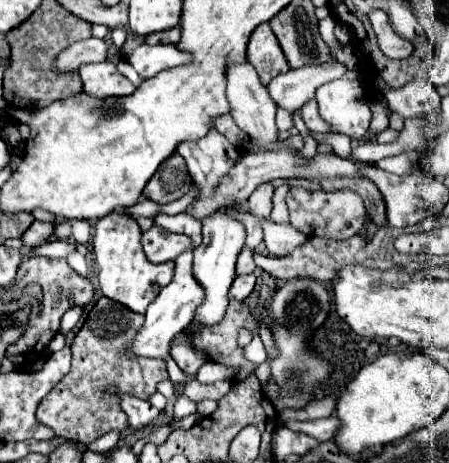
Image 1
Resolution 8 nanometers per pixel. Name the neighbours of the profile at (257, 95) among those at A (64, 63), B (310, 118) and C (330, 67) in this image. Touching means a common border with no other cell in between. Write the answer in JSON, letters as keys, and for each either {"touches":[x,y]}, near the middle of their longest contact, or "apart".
{"A":"apart","B":"apart","C":{"touches":[270,97]}}

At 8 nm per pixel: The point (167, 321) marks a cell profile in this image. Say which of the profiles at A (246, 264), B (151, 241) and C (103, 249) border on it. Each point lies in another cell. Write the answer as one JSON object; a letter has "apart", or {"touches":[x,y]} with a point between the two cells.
{"A":"apart","B":{"touches":[182,252]},"C":{"touches":[162,287]}}

